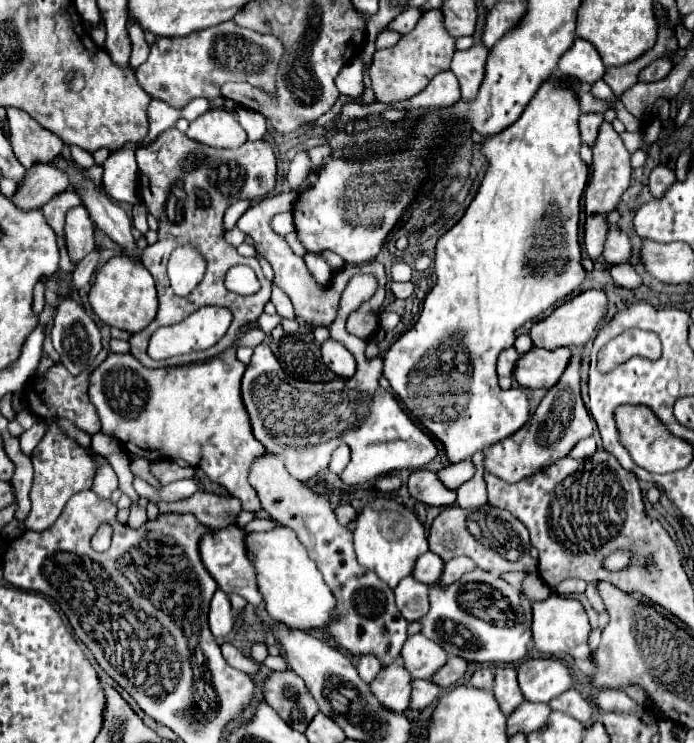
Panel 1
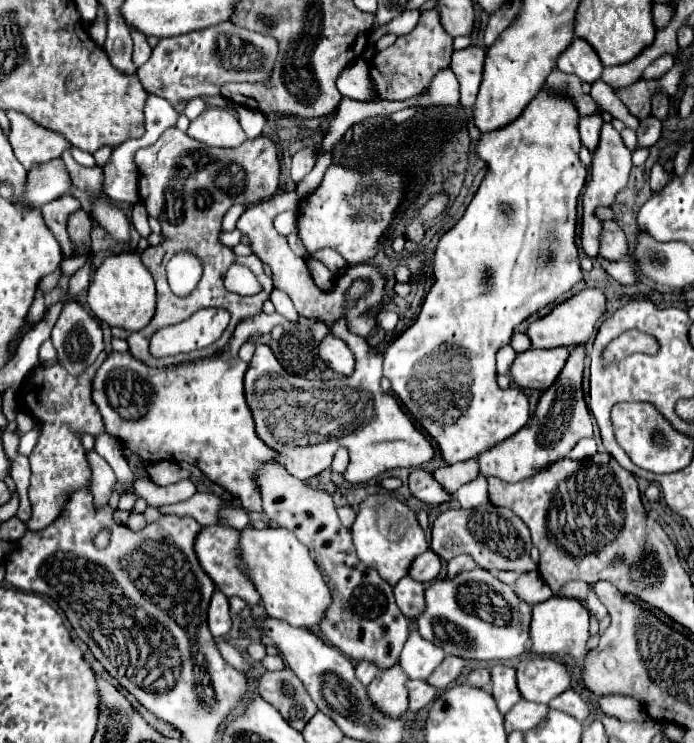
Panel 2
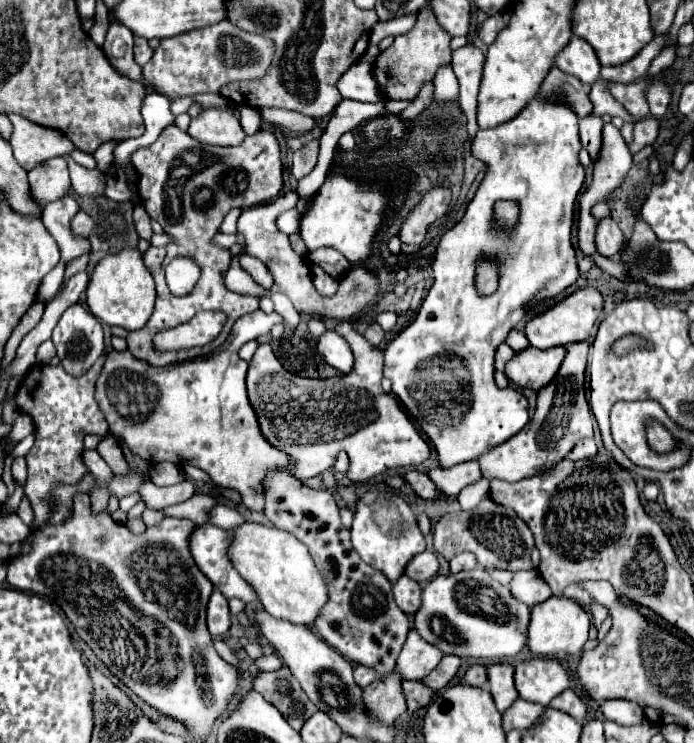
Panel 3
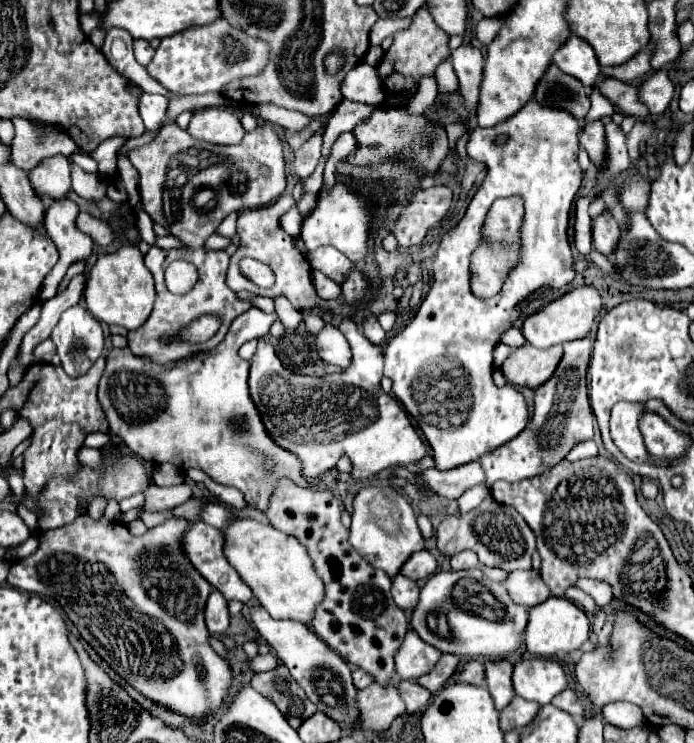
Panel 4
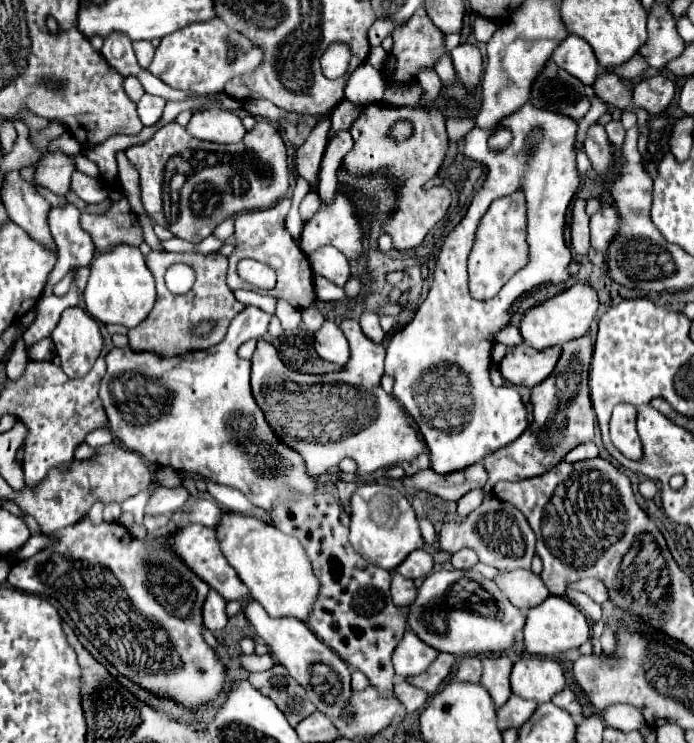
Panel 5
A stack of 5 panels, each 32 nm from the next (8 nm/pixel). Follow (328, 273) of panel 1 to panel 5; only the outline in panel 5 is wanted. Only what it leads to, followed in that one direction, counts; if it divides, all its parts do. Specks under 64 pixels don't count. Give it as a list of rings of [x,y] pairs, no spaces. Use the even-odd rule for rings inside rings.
[[[314,276],[314,288],[316,288],[318,300],[322,300],[322,302],[330,302],[330,300],[347,301],[344,290],[338,288],[336,284],[332,284],[330,280],[326,280],[324,276]]]

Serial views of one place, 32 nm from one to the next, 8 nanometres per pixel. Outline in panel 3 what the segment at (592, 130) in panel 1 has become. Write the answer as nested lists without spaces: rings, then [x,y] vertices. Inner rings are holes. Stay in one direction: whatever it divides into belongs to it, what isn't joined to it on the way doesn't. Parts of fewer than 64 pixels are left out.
[[[586,116],[580,120],[580,142],[590,152],[592,160],[596,160],[602,146],[602,118]]]

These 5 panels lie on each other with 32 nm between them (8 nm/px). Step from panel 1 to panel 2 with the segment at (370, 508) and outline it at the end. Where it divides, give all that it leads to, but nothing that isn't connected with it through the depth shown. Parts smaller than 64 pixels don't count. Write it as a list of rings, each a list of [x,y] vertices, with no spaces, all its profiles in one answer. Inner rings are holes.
[[[388,492],[372,494],[362,502],[352,526],[352,538],[360,562],[368,568],[374,568],[390,586],[396,586],[398,580],[408,574],[412,560],[428,550],[428,542],[416,520],[416,514]]]

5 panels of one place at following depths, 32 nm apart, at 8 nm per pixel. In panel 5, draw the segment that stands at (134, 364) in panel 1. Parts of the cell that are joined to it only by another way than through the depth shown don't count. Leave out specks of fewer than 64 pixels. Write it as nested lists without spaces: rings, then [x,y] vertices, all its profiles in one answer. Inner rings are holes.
[[[248,306],[244,312],[240,312],[240,314],[232,320],[226,338],[224,338],[220,344],[216,344],[216,346],[210,348],[210,350],[188,352],[186,356],[180,356],[180,358],[166,358],[166,360],[162,360],[162,358],[154,356],[154,354],[138,354],[138,352],[132,352],[130,348],[112,348],[112,350],[106,354],[106,366],[108,366],[108,370],[106,370],[106,374],[104,374],[102,382],[100,382],[100,400],[102,400],[102,404],[104,404],[104,410],[106,410],[106,416],[108,416],[112,434],[114,434],[128,450],[140,454],[146,462],[152,462],[152,464],[158,464],[158,466],[172,466],[174,470],[186,472],[186,474],[190,474],[190,472],[200,472],[202,476],[206,476],[208,480],[212,480],[212,482],[216,482],[216,484],[224,484],[224,486],[232,486],[232,488],[242,490],[244,494],[250,496],[252,504],[258,506],[258,508],[262,508],[262,510],[270,510],[270,508],[272,508],[272,502],[274,502],[280,494],[284,494],[286,490],[290,490],[290,488],[300,490],[300,492],[306,492],[306,476],[308,476],[308,474],[306,474],[306,470],[304,470],[304,460],[302,460],[302,456],[300,456],[298,452],[286,448],[286,446],[274,436],[274,432],[270,430],[270,426],[266,424],[264,414],[262,414],[262,410],[256,406],[254,396],[252,396],[252,390],[250,390],[250,360],[242,360],[242,358],[236,354],[238,348],[240,348],[244,342],[252,340],[254,336],[264,336],[267,333],[270,320],[272,320],[270,314],[262,312],[262,310],[256,308],[256,306]]]

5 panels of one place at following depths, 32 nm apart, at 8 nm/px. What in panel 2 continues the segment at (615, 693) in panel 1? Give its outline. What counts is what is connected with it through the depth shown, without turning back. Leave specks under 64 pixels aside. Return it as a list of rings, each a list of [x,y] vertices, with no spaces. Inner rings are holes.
[[[604,694],[598,698],[598,706],[604,714],[618,716],[622,720],[642,720],[644,708],[638,700],[624,696],[624,694]]]

